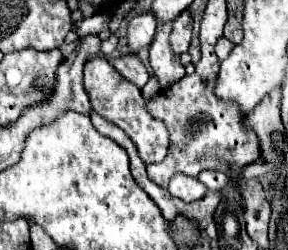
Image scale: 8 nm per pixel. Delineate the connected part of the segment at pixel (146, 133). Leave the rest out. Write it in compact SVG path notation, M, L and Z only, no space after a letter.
M94 57L94 59L86 61L84 89L90 97L92 109L98 111L108 121L112 121L114 125L118 125L134 141L134 145L138 147L138 153L140 153L144 163L158 163L166 157L166 151L168 151L168 131L166 131L166 127L162 127L162 121L154 119L146 111L146 103L144 103L144 97L142 97L140 89L132 87L130 81L122 79L122 75L118 75L118 71L110 65L108 59Z

